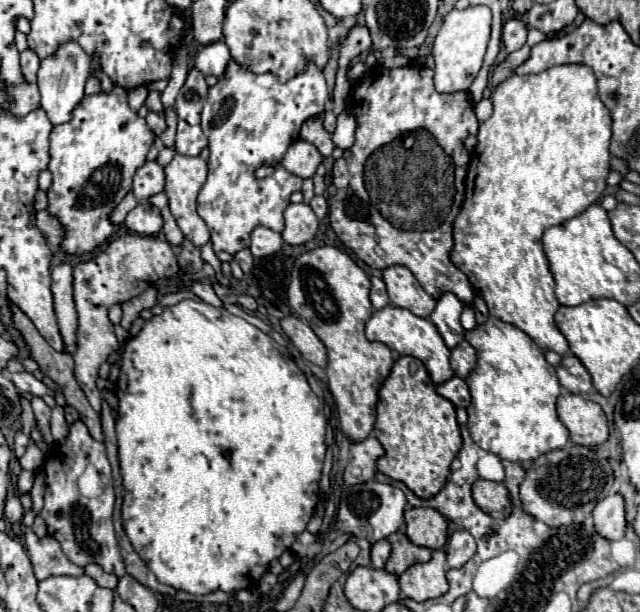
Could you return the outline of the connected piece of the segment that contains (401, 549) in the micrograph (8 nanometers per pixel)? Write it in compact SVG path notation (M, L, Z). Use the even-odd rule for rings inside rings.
M402 530L390 534L388 540L392 544L392 554L390 554L388 562L386 562L386 570L392 572L392 574L402 574L412 564L428 562L430 556L432 556L432 550L430 548L412 544Z

